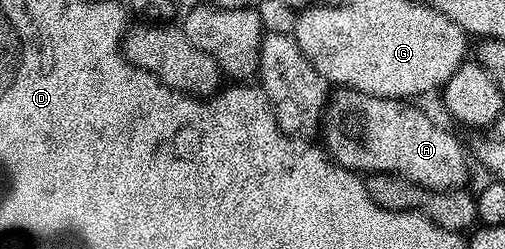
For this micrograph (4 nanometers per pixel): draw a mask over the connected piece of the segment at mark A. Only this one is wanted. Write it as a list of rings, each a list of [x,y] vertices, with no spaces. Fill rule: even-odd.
[[[335,89],[326,103],[320,138],[326,141],[325,153],[345,170],[399,174],[429,190],[460,190],[470,178],[470,166],[457,136],[400,98],[377,98],[359,90]]]

